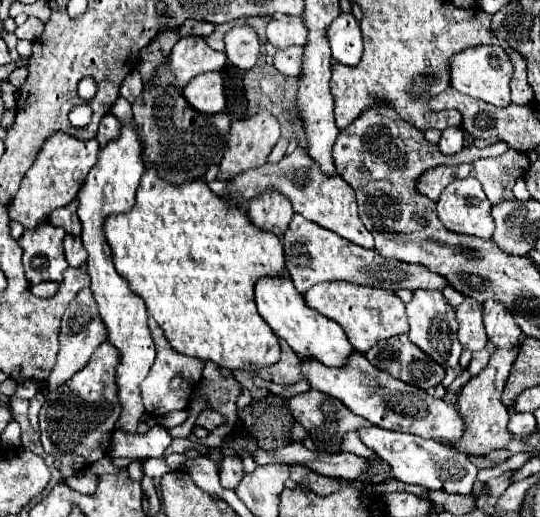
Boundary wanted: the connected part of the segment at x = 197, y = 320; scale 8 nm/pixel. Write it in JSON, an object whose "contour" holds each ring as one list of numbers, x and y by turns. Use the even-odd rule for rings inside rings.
{"contour":[[147,167,137,189,135,205,127,213,105,219,105,237,113,251,115,269,145,301,149,315,161,325,173,349,213,361,219,367,245,371,271,365,279,359,277,335,257,313,253,287,263,275,283,275,283,245,277,235,255,227,245,209,213,193,205,179,173,185,165,183,153,167]]}

